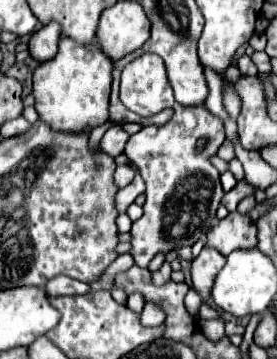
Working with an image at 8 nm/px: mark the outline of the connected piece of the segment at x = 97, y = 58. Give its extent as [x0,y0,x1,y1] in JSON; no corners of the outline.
[33,36,113,132]

